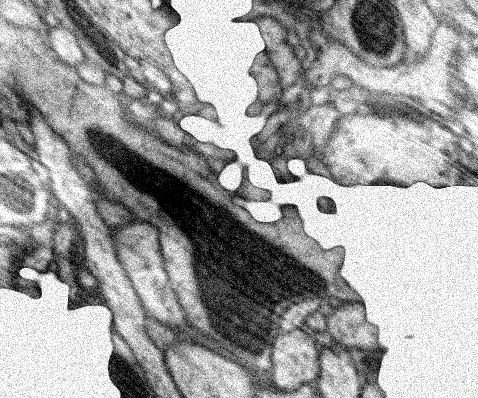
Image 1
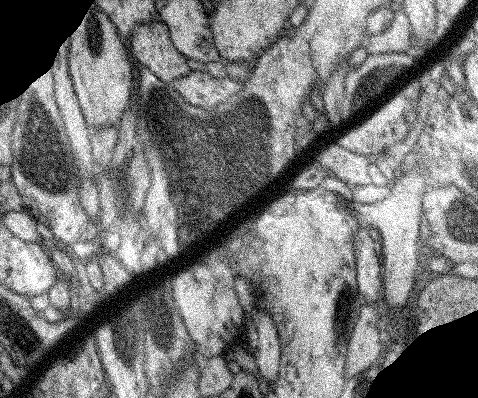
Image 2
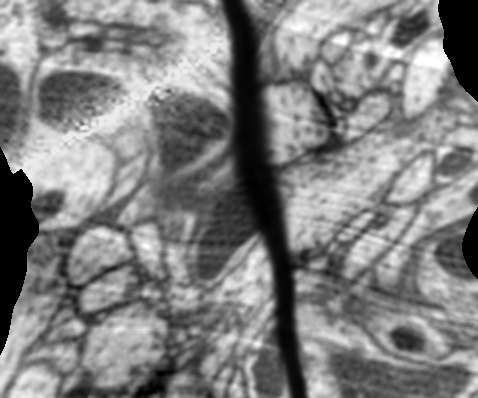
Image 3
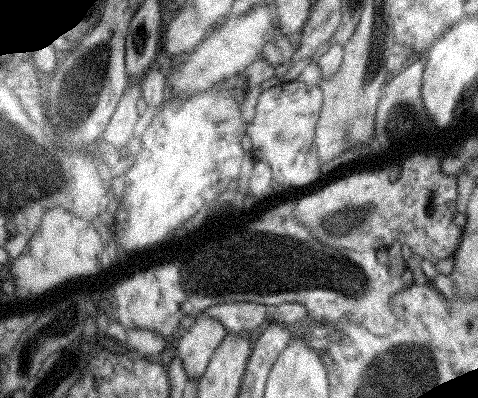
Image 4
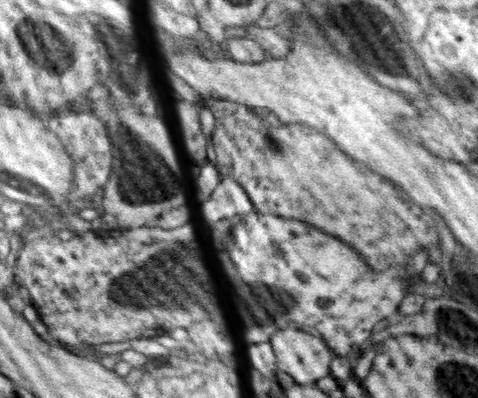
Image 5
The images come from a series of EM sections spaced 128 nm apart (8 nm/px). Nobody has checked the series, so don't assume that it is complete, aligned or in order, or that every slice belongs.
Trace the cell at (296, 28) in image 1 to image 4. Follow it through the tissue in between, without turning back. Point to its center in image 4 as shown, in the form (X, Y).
(186, 27)

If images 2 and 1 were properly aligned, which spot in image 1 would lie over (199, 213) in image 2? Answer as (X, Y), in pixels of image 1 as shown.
(211, 233)

